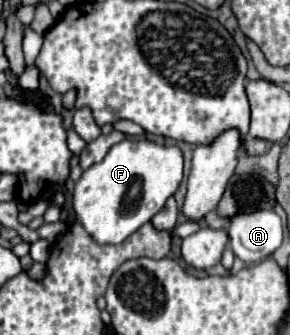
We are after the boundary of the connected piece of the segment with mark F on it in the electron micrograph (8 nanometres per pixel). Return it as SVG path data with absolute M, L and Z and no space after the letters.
M144 137L124 139L116 143L100 163L92 165L76 181L74 205L72 205L72 209L76 211L76 221L82 223L82 227L96 243L122 243L128 235L132 235L144 223L148 223L164 207L168 197L176 195L182 181L182 171L184 171L184 159L182 151L176 145L158 145Z

